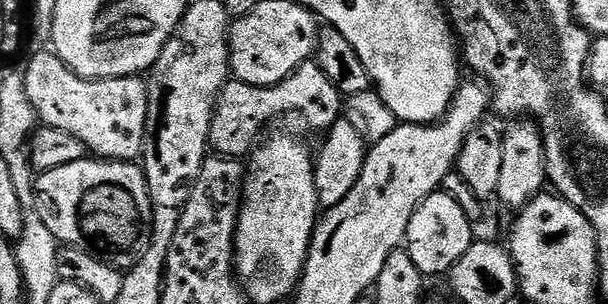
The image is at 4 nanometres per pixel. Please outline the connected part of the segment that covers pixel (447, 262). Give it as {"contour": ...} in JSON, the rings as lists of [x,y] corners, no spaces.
{"contour":[[[441,189],[427,197],[412,213],[412,221],[406,230],[406,242],[404,244],[408,257],[412,257],[412,265],[420,269],[424,277],[430,275],[445,276],[468,253],[470,246],[476,242],[476,235],[472,228],[472,221],[464,217],[464,209],[452,201]]]}

